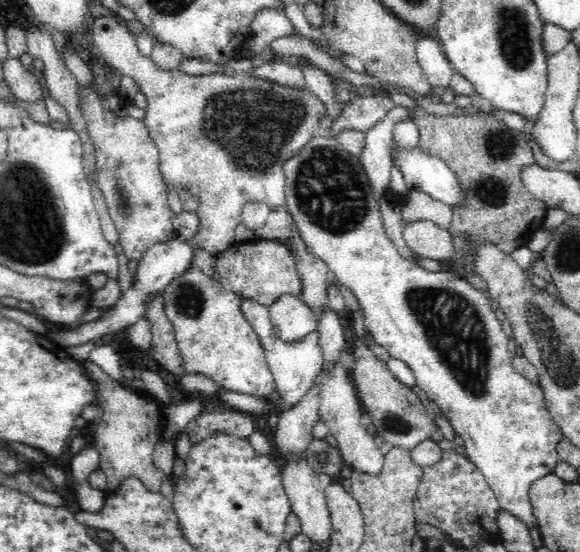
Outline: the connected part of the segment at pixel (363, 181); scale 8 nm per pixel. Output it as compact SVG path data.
M318 134L314 136L294 158L286 160L284 164L284 174L286 174L286 206L288 206L288 212L294 220L294 226L298 228L302 240L306 242L308 246L308 252L312 252L318 260L322 260L324 264L330 266L330 270L334 272L336 276L336 282L342 286L346 286L352 296L356 296L358 304L360 304L360 312L364 316L364 328L368 332L368 336L374 340L374 344L382 346L392 358L398 358L402 362L406 362L412 370L414 370L414 376L416 376L416 386L422 388L424 394L428 394L428 400L434 402L442 414L446 416L446 420L452 424L454 432L458 436L464 438L464 450L468 454L468 460L474 462L478 466L478 470L486 476L486 482L490 484L490 488L494 490L500 506L504 512L510 512L514 518L522 520L528 528L536 526L538 520L534 516L534 508L532 508L532 502L530 502L530 488L536 480L540 480L542 476L546 474L552 474L556 464L560 462L560 456L558 456L558 442L564 438L564 432L562 428L554 422L554 418L550 416L548 408L546 408L546 394L544 394L544 388L540 388L538 384L530 382L526 376L522 376L516 368L514 368L514 354L508 352L508 336L504 334L504 322L500 322L496 318L496 312L492 310L492 300L488 298L486 292L482 290L474 290L474 286L466 280L466 278L458 278L458 274L452 274L448 270L444 272L428 272L424 270L420 264L416 262L408 262L404 260L398 250L394 248L392 240L386 236L386 228L384 228L384 222L382 222L382 214L380 214L380 204L378 204L378 194L374 192L372 184L370 184L370 178L364 170L364 164L360 162L358 156L352 156L350 152L346 152L338 140L334 136L324 136L324 134Z

